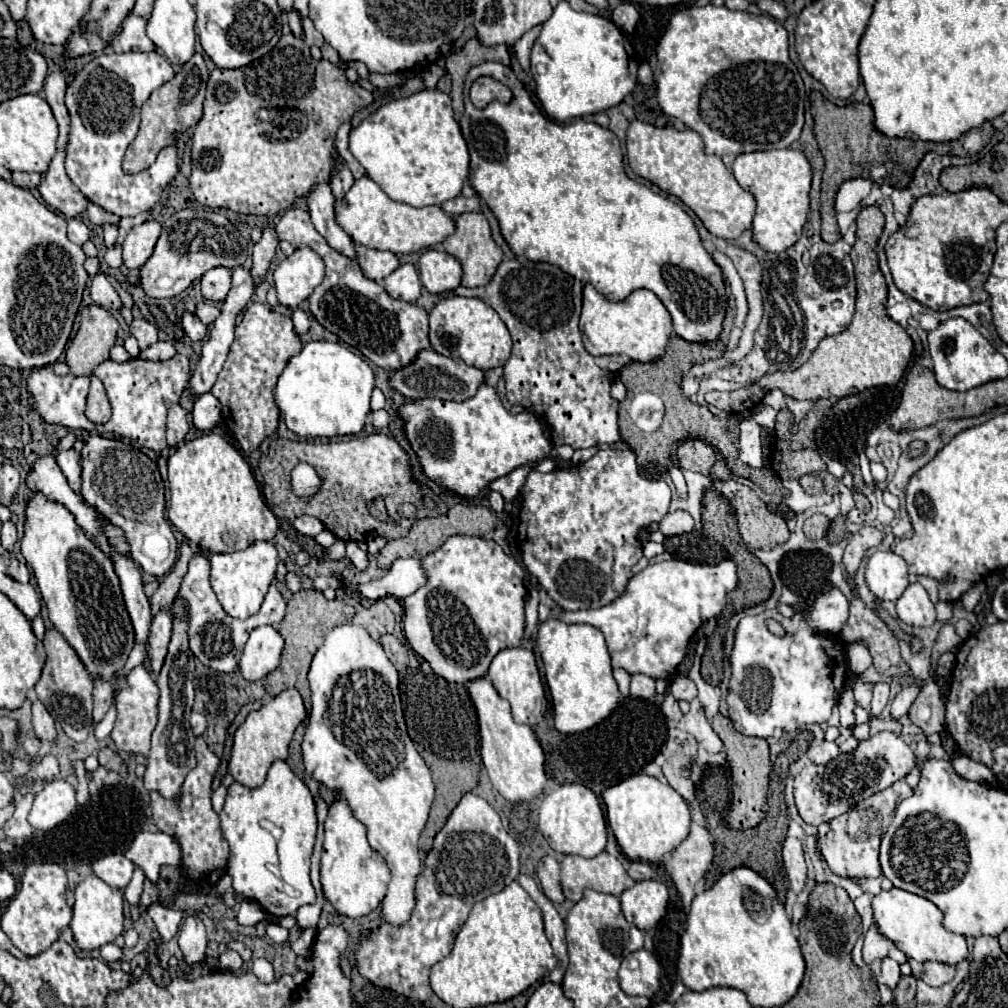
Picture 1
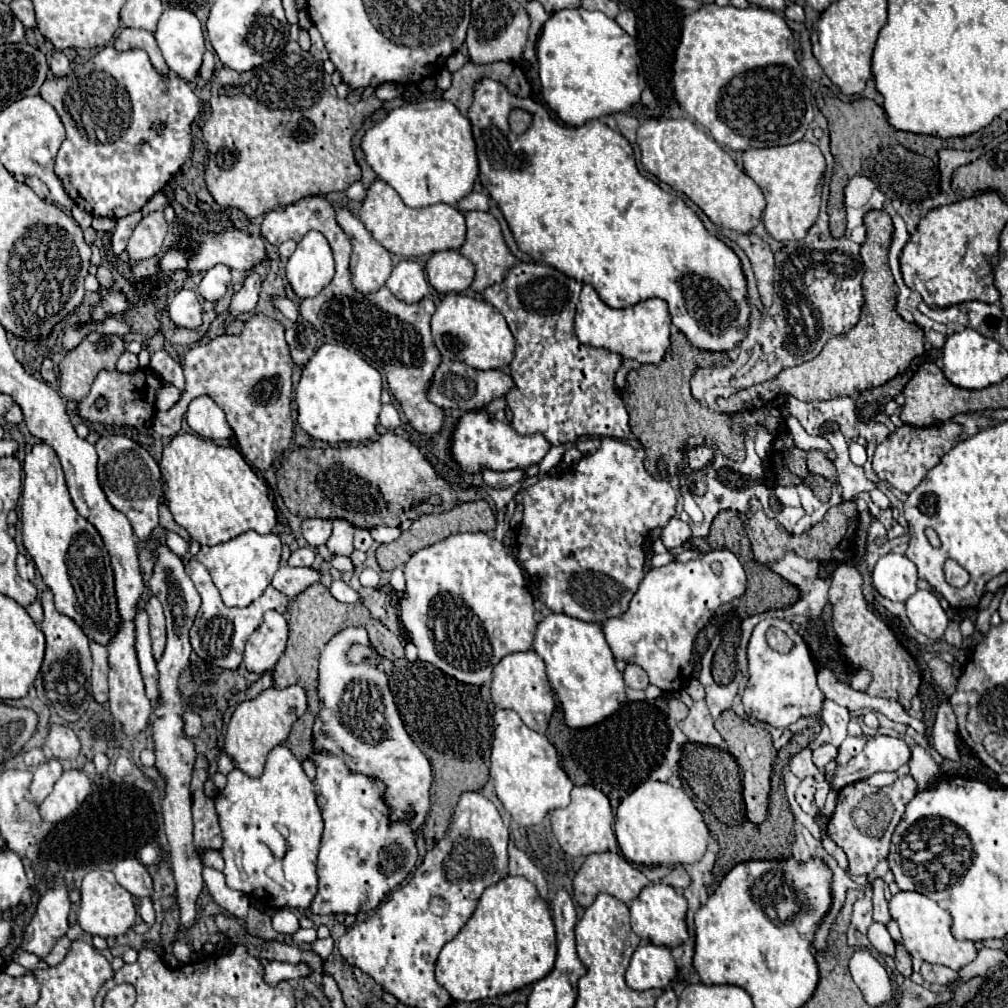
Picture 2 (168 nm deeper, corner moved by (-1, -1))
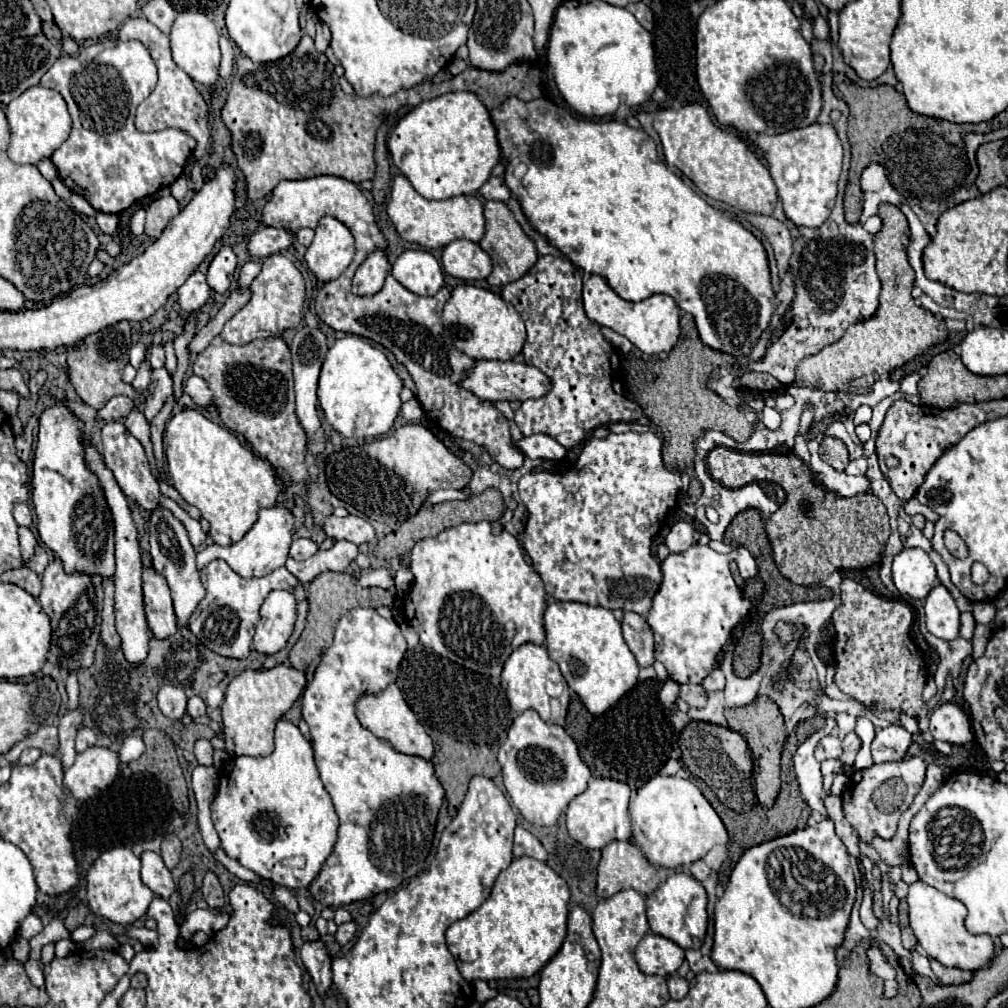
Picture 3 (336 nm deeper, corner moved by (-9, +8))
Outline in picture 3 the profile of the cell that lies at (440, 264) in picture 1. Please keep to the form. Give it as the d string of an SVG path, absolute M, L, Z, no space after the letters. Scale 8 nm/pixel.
M453 240L441 256L443 272L459 280L485 280L491 274L491 260L479 244L471 240Z

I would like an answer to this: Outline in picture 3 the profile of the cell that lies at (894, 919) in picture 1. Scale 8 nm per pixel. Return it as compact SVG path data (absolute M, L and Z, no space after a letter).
M919 880L909 886L907 904L909 904L911 930L931 958L939 960L945 966L957 966L961 970L971 970L971 972L985 968L989 964L993 954L993 940L987 934L975 936L965 930L963 920L967 916L967 908L959 900L949 898L947 894Z

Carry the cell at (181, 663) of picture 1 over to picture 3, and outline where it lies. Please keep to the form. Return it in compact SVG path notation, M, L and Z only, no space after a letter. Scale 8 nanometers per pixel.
M157 508L151 514L149 520L149 542L151 542L151 558L153 558L153 568L165 576L165 580L169 582L171 588L171 598L173 598L173 606L175 606L175 616L177 616L177 624L179 628L187 628L187 620L191 618L191 614L195 612L197 604L203 600L205 596L205 588L199 580L199 572L195 566L195 550L187 538L187 530L185 526L169 512L163 508Z

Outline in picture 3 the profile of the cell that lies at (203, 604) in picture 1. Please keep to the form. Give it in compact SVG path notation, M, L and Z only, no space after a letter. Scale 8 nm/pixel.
M213 560L199 570L201 582L207 590L207 596L197 606L195 614L189 620L189 630L213 652L227 658L247 658L253 640L253 628L259 622L259 608L269 592L273 590L293 590L299 580L287 572L287 568L277 568L263 578L241 578L237 576L225 560Z

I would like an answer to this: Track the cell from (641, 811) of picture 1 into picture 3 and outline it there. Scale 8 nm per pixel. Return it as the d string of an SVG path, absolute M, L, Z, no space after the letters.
M655 776L629 804L633 842L653 866L677 868L703 858L715 844L727 844L727 830L701 790L679 776Z

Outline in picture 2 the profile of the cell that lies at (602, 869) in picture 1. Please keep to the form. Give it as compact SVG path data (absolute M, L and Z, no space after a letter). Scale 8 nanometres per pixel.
M607 851L607 853L589 855L585 859L583 869L573 879L573 893L575 893L577 903L583 907L589 907L599 893L609 893L609 895L629 903L643 891L643 887L647 887L647 883L649 883L647 877L637 867L633 867L629 861L625 861L625 857L621 853Z

